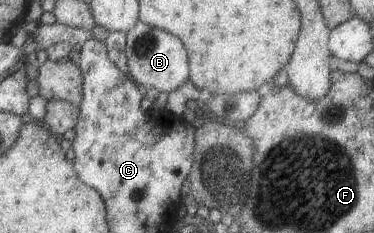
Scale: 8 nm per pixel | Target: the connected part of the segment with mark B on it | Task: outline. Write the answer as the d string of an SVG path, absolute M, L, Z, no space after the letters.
M140 20L137 21L126 34L126 57L128 73L147 89L153 87L159 92L173 92L189 81L189 56L181 40L169 31L165 32Z

